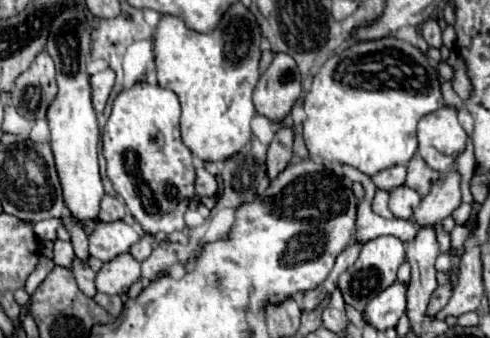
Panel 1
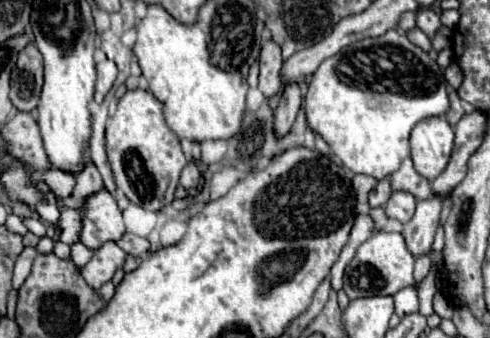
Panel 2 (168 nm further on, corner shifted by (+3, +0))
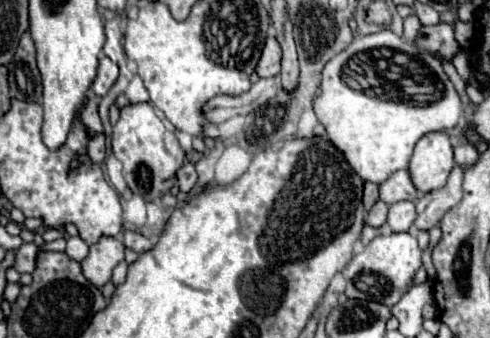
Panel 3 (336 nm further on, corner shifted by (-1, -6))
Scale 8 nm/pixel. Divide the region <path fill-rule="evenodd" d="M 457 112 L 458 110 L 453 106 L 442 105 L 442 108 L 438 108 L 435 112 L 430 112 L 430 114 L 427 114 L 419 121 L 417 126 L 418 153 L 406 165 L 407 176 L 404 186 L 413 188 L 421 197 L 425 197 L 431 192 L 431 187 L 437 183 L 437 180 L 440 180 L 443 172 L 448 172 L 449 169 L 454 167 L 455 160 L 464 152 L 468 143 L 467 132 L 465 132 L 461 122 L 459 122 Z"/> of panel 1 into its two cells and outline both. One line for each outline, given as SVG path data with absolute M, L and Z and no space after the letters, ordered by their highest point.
M442 105L421 118L417 126L417 154L437 172L452 169L468 143L467 132L459 122L457 112L453 106Z
M415 155L406 165L407 176L404 186L409 186L417 191L421 197L427 196L431 192L431 187L440 180L442 173L429 168L421 156Z

